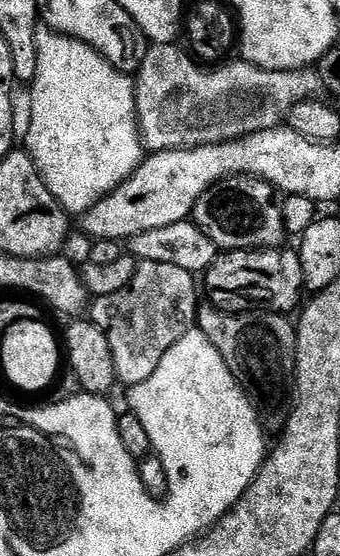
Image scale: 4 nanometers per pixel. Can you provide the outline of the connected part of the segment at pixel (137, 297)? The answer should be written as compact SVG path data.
M141 262L135 265L134 275L125 288L91 301L89 319L107 336L116 378L121 385L124 383L124 386L129 388L148 380L153 372L156 372L167 352L186 334L198 311L194 282L195 275L174 264Z

